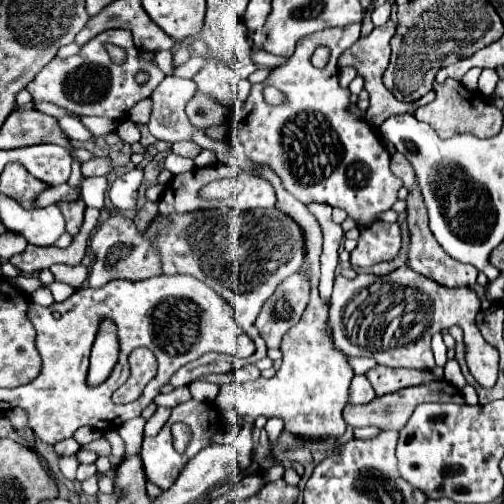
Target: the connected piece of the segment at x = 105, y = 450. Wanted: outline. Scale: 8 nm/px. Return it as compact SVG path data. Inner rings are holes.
M98 438L98 440L82 446L82 448L84 448L84 450L92 450L92 452L96 452L98 456L110 456L110 444L106 442L106 438Z

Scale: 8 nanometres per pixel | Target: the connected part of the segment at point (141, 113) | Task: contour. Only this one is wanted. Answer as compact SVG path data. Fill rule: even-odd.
M146 98L146 100L142 100L140 104L136 104L136 112L132 110L132 112L130 112L130 118L132 118L132 120L136 118L136 124L148 124L150 112L152 112L152 100Z

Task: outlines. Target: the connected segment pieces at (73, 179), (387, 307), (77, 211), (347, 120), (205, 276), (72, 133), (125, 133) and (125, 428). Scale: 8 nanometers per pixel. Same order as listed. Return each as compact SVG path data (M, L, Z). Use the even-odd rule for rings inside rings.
M73 159L72 161L72 171L70 178L68 180L68 184L70 186L74 186L78 192L80 192L80 199L81 199L81 182L83 180L83 176L81 173L81 168L80 168L80 162L78 160Z
M406 266L386 276L358 274L354 280L336 276L332 292L332 338L336 348L348 356L372 356L378 364L392 368L432 370L432 334L442 326L460 326L466 338L468 369L480 386L490 388L498 378L498 352L476 328L478 310L480 300L474 290L446 288ZM406 290L412 290L412 300L406 298Z
M82 200L78 202L58 202L58 208L64 212L64 218L70 226L70 234L76 236L76 232L80 230L80 224L84 220L84 210L86 210L86 204Z
M352 24L326 28L298 40L292 58L272 68L264 82L252 86L240 112L242 122L232 130L230 146L244 152L252 162L270 164L282 178L284 188L300 202L322 202L342 208L356 222L356 228L364 230L394 206L402 180L390 172L390 154L372 126L348 114L350 91L338 86L338 56L358 38L360 24ZM318 46L330 48L330 60L324 68L310 64L310 54ZM266 86L280 88L288 102L284 106L268 106L262 98Z
M228 208L200 210L186 216L166 216L166 220L168 224L154 238L154 244L162 256L164 274L190 274L208 284L218 296L232 304L234 320L252 338L252 342L256 342L256 352L252 356L244 360L232 358L232 364L225 364L224 353L206 353L198 360L182 366L172 376L170 384L178 388L190 384L202 374L225 374L225 370L234 370L234 366L238 368L244 364L256 364L266 356L266 346L254 326L254 318L264 300L274 292L276 284L302 268L304 242L300 228L296 228L292 218L276 212L276 208L258 208L252 212L236 212Z
M64 116L64 118L58 120L58 124L60 124L62 132L64 132L68 138L72 138L72 140L82 140L82 142L86 142L86 140L92 138L92 134L90 134L90 132L82 126L82 122L80 122L78 118L74 118L74 116Z
M122 120L122 122L118 124L118 130L116 130L116 132L118 132L120 140L122 140L122 142L128 142L128 144L137 143L141 138L139 128L132 120Z
M139 416L124 422L117 428L121 438L126 442L126 454L132 454L140 448L144 424L146 424L146 420Z

